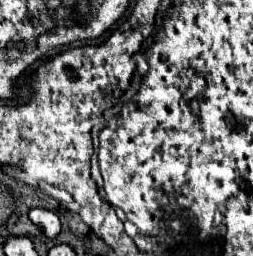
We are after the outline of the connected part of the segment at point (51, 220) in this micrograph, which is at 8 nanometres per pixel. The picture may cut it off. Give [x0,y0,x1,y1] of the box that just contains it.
[30,207,60,239]

